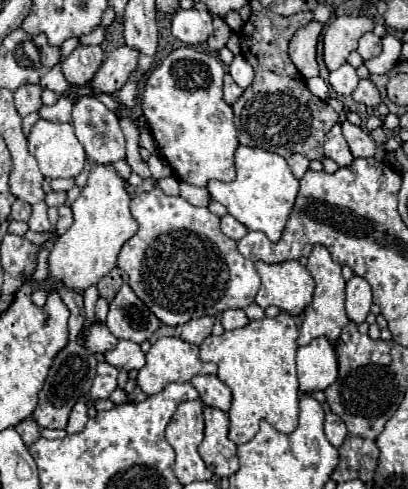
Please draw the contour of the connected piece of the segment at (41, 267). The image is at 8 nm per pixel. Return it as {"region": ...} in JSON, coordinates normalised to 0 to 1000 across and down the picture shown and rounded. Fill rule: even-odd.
{"region":[[[100,509],[96,513],[96,538],[91,538],[86,554],[81,554],[81,571],[86,575],[100,575],[100,571],[115,566],[115,521],[120,521],[120,509]]]}

